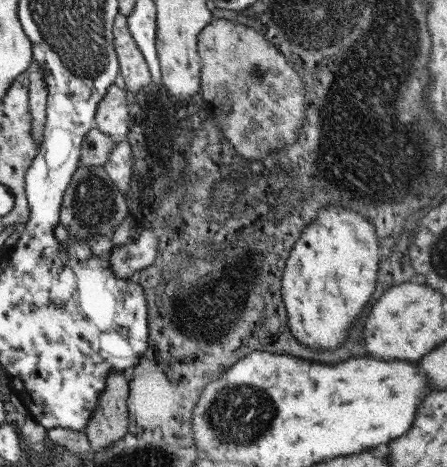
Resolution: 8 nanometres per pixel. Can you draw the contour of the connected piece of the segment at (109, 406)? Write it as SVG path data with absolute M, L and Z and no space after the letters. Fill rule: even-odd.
M110 372L98 407L84 431L92 450L102 450L124 438L128 432L128 397L129 383L123 372Z

